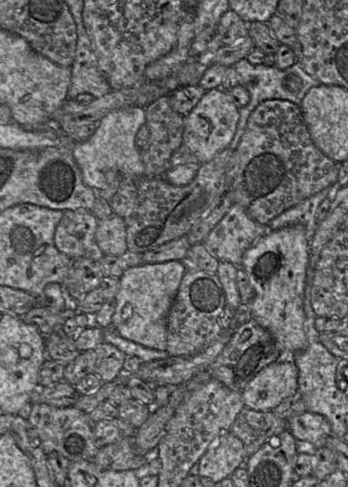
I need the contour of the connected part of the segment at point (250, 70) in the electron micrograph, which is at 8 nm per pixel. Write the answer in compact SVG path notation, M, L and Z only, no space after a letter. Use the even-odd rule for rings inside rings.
M246 58L239 60L237 63L233 65L233 67L240 75L243 81L243 86L248 90L250 94L250 100L247 105L238 108L240 113L240 118L237 124L236 133L228 147L232 150L235 150L237 148L240 139L245 131L251 112L261 102L268 99L279 99L279 100L287 100L300 106L301 101L303 100L308 90L312 87L316 87L322 84L319 80L306 73L298 60L292 66L288 67L285 70L281 70L274 65L273 66L266 66L264 64L253 65ZM288 74L296 74L297 76L300 77L301 88L298 91L295 92L290 91L284 86L283 81Z

